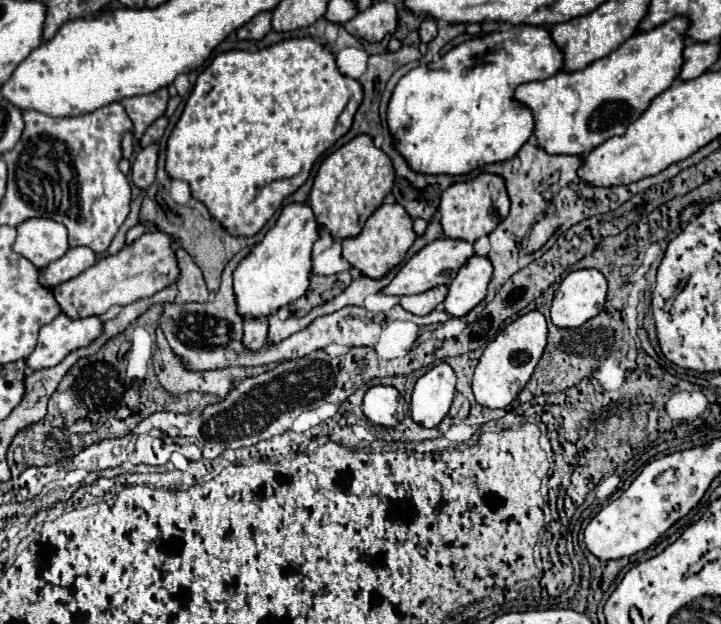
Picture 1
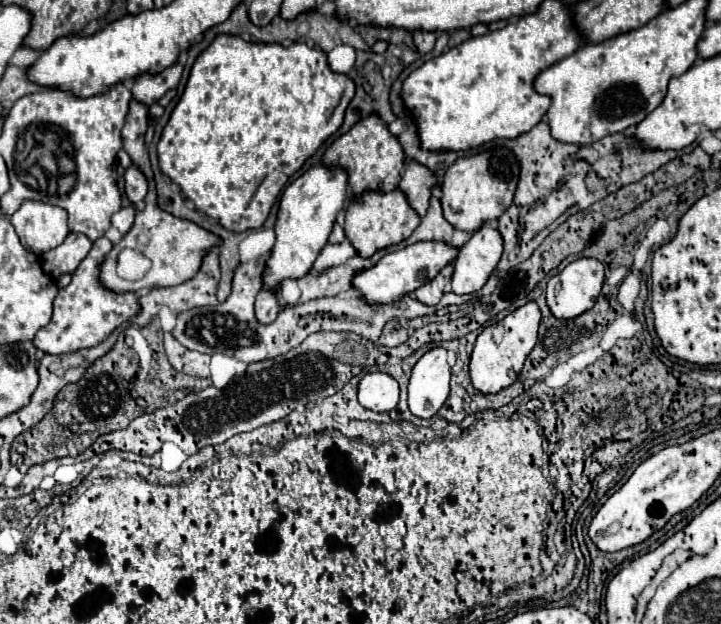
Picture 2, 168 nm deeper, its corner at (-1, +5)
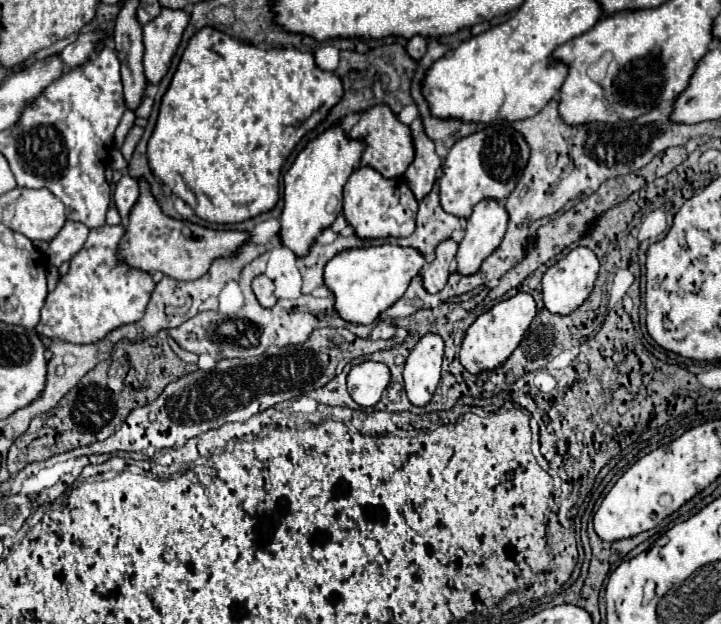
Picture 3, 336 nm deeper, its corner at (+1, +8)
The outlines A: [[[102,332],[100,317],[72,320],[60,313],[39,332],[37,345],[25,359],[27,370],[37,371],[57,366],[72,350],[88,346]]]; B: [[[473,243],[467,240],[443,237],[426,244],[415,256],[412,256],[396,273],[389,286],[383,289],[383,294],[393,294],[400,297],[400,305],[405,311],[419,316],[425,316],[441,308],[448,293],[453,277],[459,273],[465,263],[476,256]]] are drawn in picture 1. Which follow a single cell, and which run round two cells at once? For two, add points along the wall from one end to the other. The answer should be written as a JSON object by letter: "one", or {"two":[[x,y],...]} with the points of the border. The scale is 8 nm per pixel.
{"A":"one","B":{"two":[[447,286],[444,284],[437,285],[420,293],[399,296]]}}

